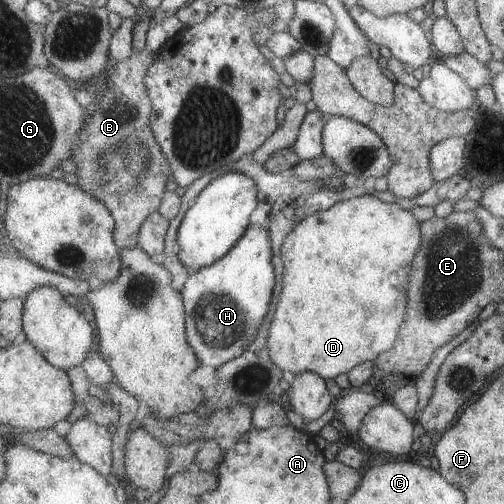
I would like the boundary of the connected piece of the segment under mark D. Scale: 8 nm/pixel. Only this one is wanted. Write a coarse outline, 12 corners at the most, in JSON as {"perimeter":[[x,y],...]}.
{"perimeter":[[363,195],[282,244],[274,363],[325,380],[392,349],[422,225]]}

